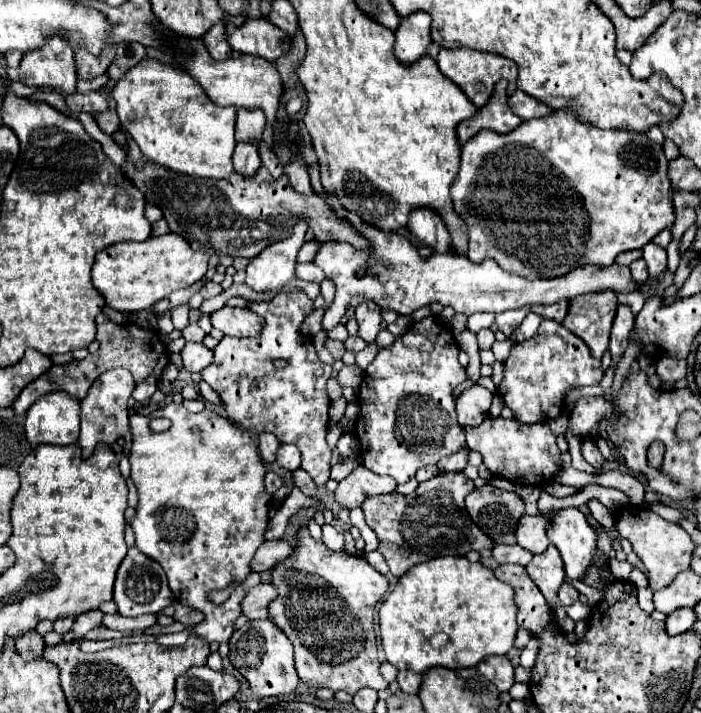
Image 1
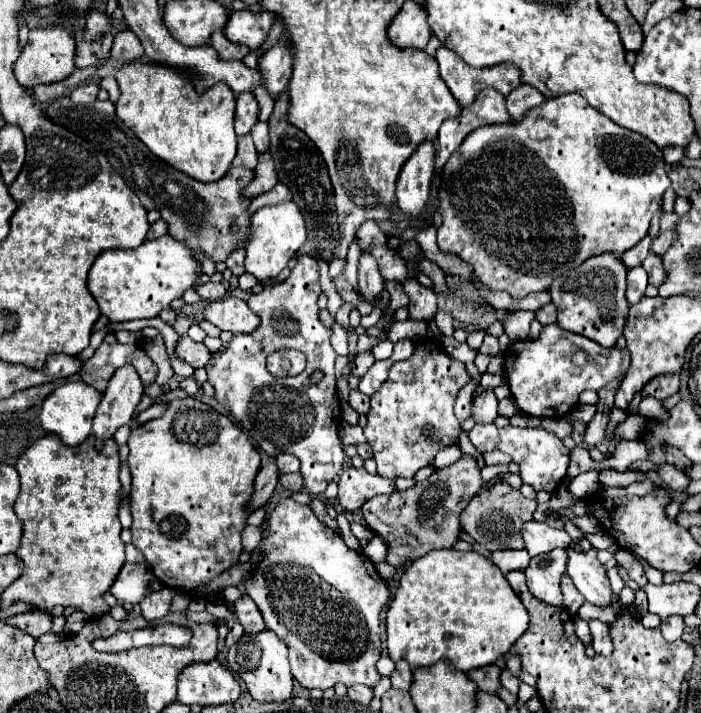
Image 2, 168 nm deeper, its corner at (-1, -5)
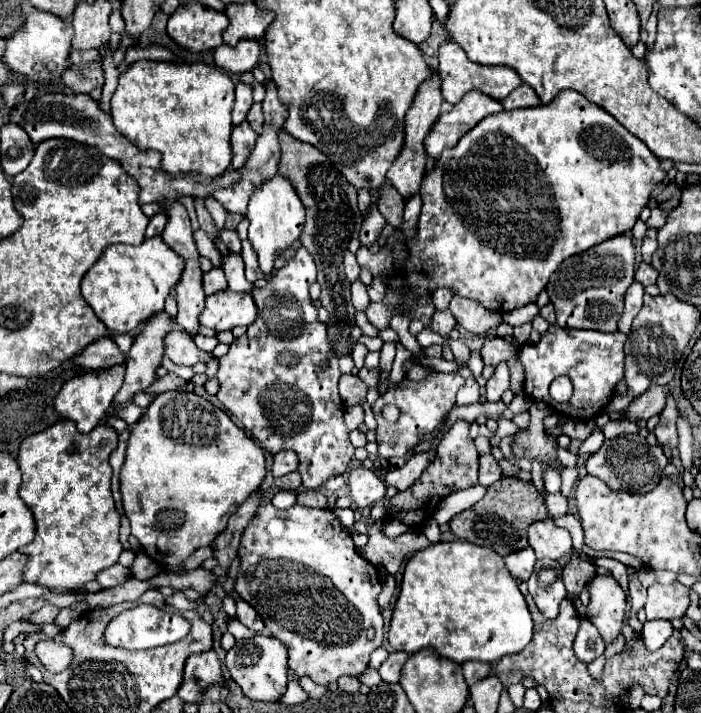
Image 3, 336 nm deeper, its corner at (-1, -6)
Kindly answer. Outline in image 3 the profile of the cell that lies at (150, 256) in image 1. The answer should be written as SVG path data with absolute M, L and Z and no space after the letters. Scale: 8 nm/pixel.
M147 238L141 246L113 244L103 250L81 282L81 294L97 318L115 334L129 334L153 314L161 312L171 288L179 282L183 258L179 258L163 238Z

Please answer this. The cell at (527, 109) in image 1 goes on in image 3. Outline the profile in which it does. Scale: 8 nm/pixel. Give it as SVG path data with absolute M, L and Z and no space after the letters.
M521 84L515 92L511 92L511 96L507 96L503 100L503 108L505 110L515 110L515 108L529 108L529 106L539 106L541 100L537 98L535 90L529 84Z

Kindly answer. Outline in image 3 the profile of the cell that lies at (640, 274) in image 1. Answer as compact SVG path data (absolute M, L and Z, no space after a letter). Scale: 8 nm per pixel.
M633 282L625 294L625 312L619 320L619 332L627 334L631 330L631 322L633 318L639 314L641 306L643 306L643 294L645 294L645 288L641 282Z

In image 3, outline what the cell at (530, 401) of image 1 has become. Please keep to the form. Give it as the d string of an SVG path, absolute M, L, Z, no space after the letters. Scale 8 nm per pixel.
M557 324L549 326L549 330L541 336L537 344L525 344L519 348L517 356L525 368L525 394L535 402L545 402L551 408L557 408L557 402L549 396L549 384L559 376L569 376L575 392L569 402L559 404L559 412L571 418L593 418L613 398L615 384L623 378L625 364L625 334L613 332L611 336L591 330L567 330Z

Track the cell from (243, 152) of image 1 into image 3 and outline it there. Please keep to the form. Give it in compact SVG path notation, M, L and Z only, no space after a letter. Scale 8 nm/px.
M247 120L233 128L231 148L233 148L233 168L235 170L245 168L245 164L247 164L247 160L255 148L255 142L257 142L257 134L251 130Z

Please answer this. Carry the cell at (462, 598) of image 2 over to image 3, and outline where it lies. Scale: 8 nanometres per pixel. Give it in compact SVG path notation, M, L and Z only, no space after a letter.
M441 542L413 554L405 566L401 592L393 608L389 626L389 644L393 650L415 654L423 648L433 648L439 656L449 658L457 664L479 660L495 662L505 654L523 650L533 636L533 620L527 610L525 598L519 592L515 578L507 572L503 558L491 548L483 548L471 542Z

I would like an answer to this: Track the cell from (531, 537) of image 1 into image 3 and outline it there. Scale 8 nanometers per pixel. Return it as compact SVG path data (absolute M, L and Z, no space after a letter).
M539 520L531 524L527 530L527 540L537 558L559 560L573 550L571 534L565 528L555 526L553 520Z

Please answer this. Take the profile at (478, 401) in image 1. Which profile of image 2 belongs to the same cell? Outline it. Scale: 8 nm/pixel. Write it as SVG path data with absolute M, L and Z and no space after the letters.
M485 389L479 393L479 397L473 401L471 417L477 423L493 423L493 419L497 417L497 397L493 389Z

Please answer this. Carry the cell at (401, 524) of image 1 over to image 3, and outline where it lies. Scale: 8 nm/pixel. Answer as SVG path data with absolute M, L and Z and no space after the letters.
M457 420L447 430L443 440L439 442L437 458L423 470L423 474L415 480L415 484L411 488L407 488L405 492L399 492L397 496L393 496L391 500L385 502L387 518L397 518L407 526L421 528L425 524L425 520L431 518L437 504L445 496L449 496L451 492L461 490L461 488L471 488L471 486L475 486L479 482L477 470L479 470L479 452L475 448L473 440L469 438L469 422Z

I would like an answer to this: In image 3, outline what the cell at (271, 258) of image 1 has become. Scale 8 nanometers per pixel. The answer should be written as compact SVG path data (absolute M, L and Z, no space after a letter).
M279 174L275 178L271 178L267 184L263 184L263 188L259 188L251 200L249 200L249 212L247 218L251 222L249 226L249 242L259 258L259 268L269 274L273 270L275 260L279 258L279 254L283 250L287 250L299 236L303 230L303 222L305 222L305 208L299 202L297 192L291 188L291 184L287 184L287 180L283 180Z

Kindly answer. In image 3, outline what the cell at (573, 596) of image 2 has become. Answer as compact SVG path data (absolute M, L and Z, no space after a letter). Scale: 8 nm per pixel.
M573 554L569 564L563 568L563 582L567 586L567 594L571 600L575 600L581 594L581 590L585 588L587 580L593 574L595 574L595 566L581 560L577 554Z

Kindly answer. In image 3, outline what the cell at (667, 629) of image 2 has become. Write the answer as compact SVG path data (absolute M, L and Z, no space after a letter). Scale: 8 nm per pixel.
M669 620L645 622L641 634L643 634L643 638L645 638L647 650L659 650L659 648L665 644L665 640L673 634L673 624L671 624Z

